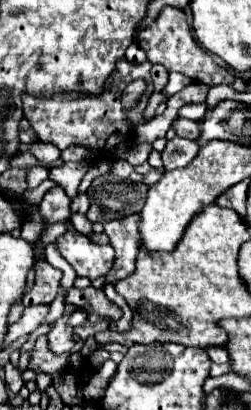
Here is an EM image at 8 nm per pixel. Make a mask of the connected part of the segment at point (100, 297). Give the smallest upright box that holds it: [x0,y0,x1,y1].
[66,286,122,322]

